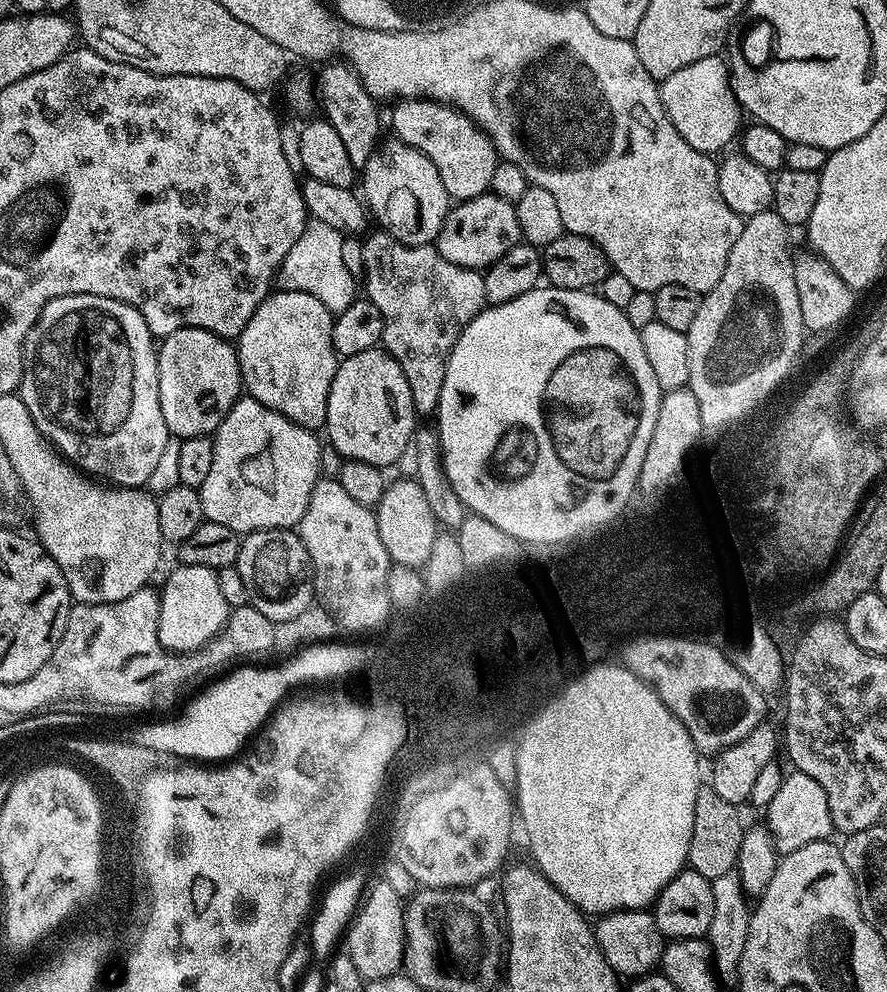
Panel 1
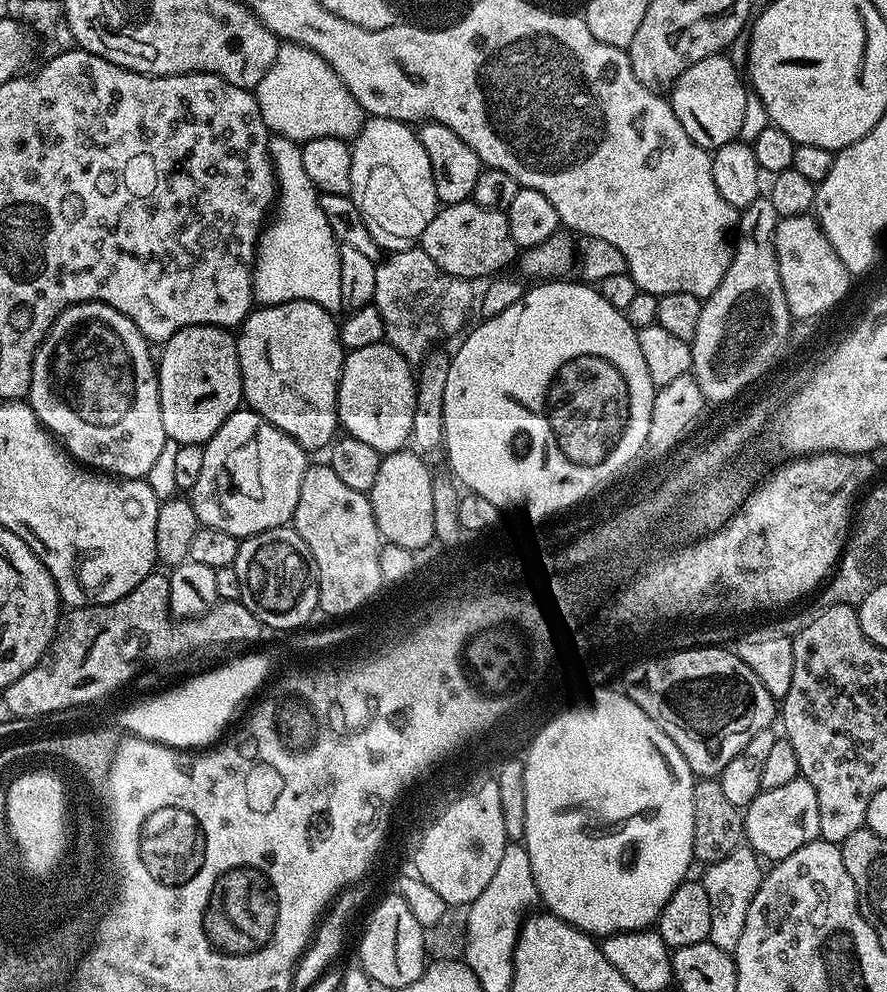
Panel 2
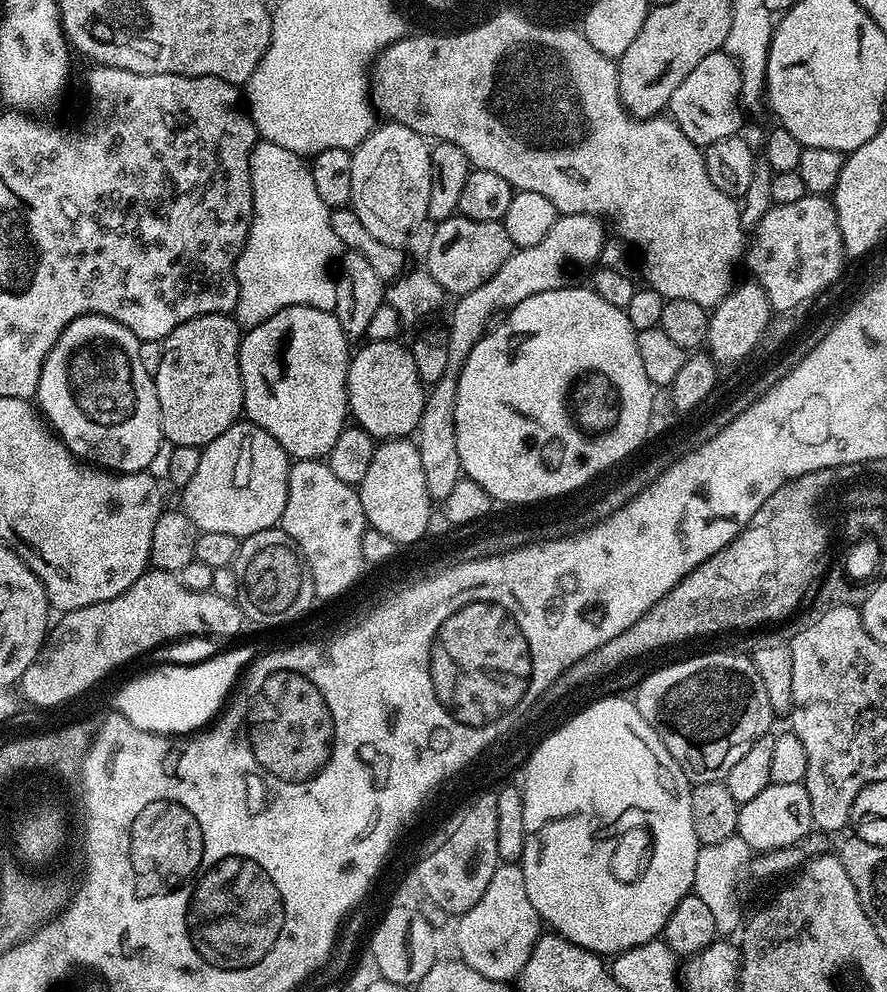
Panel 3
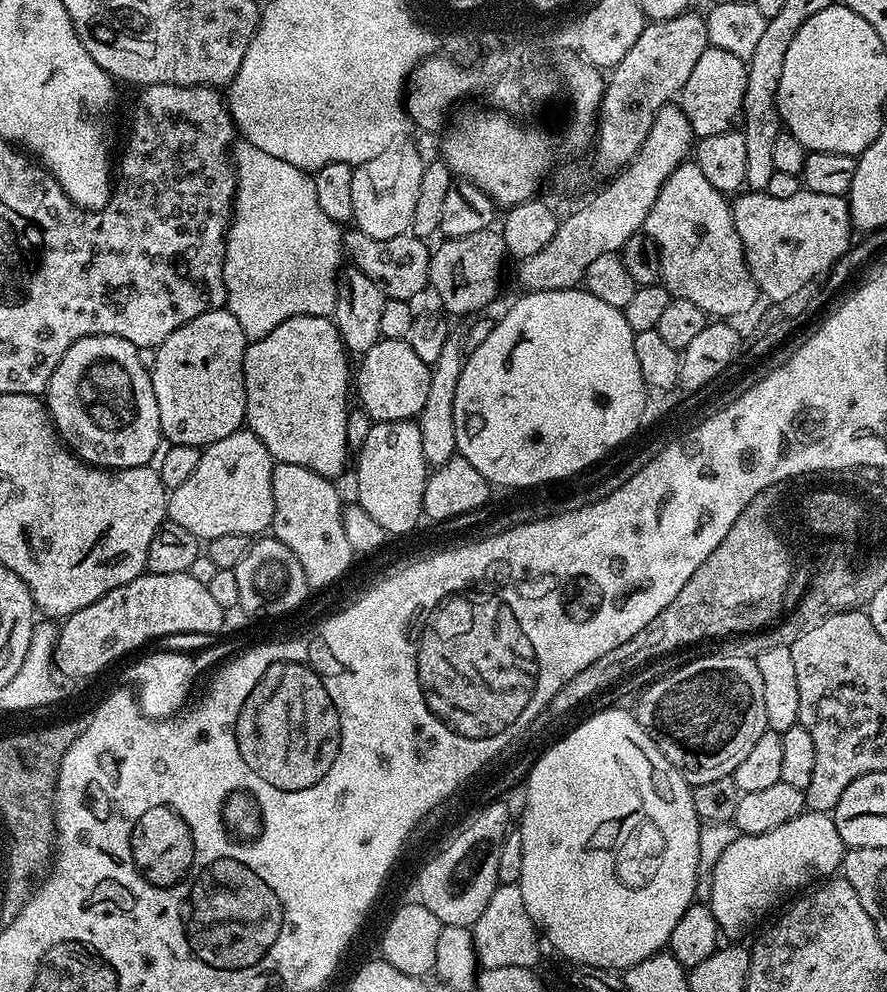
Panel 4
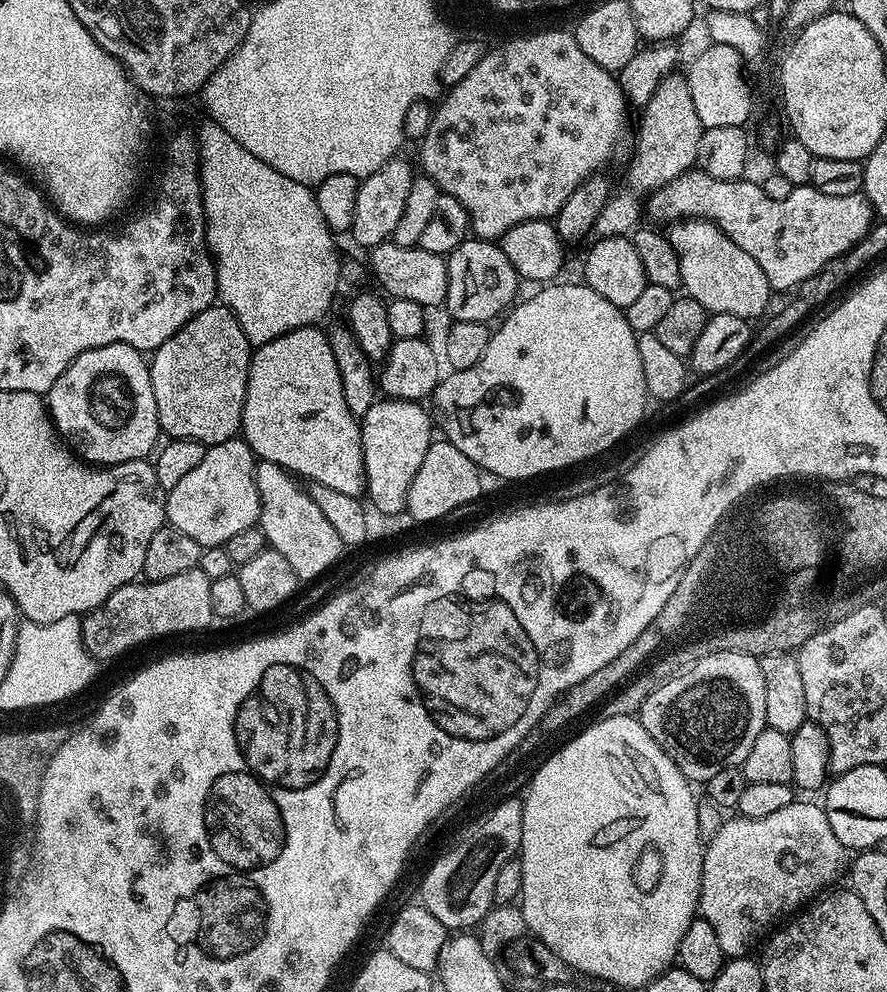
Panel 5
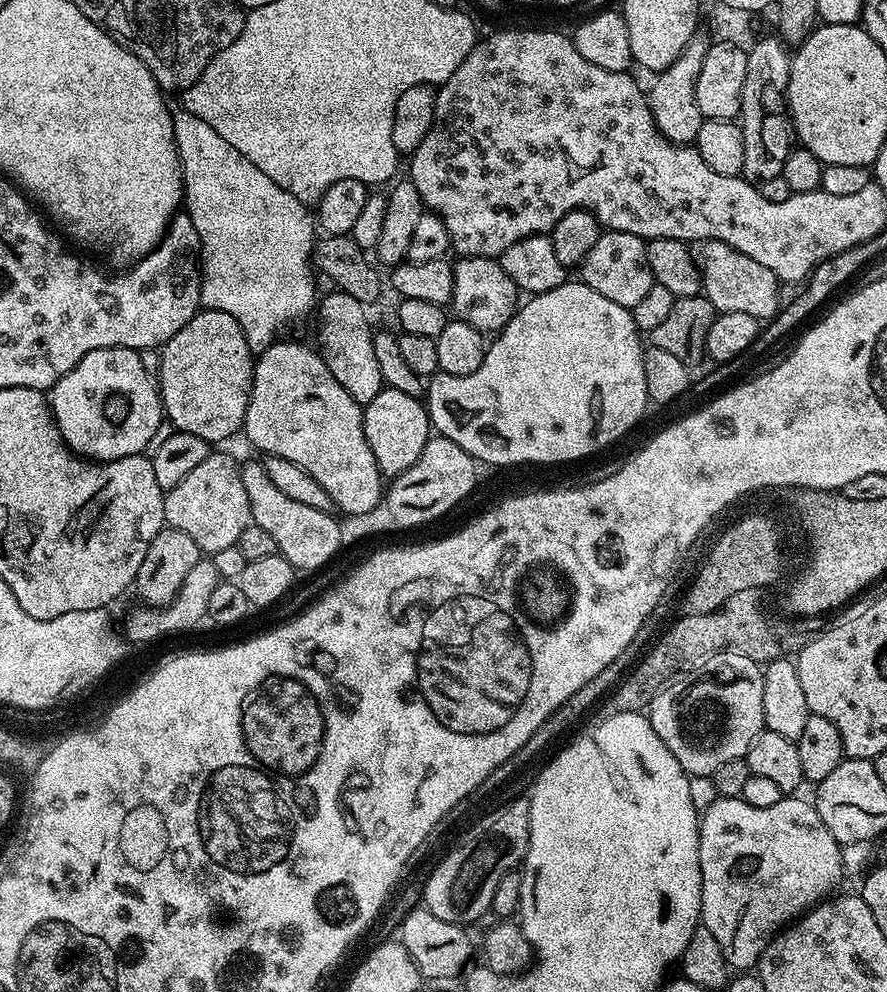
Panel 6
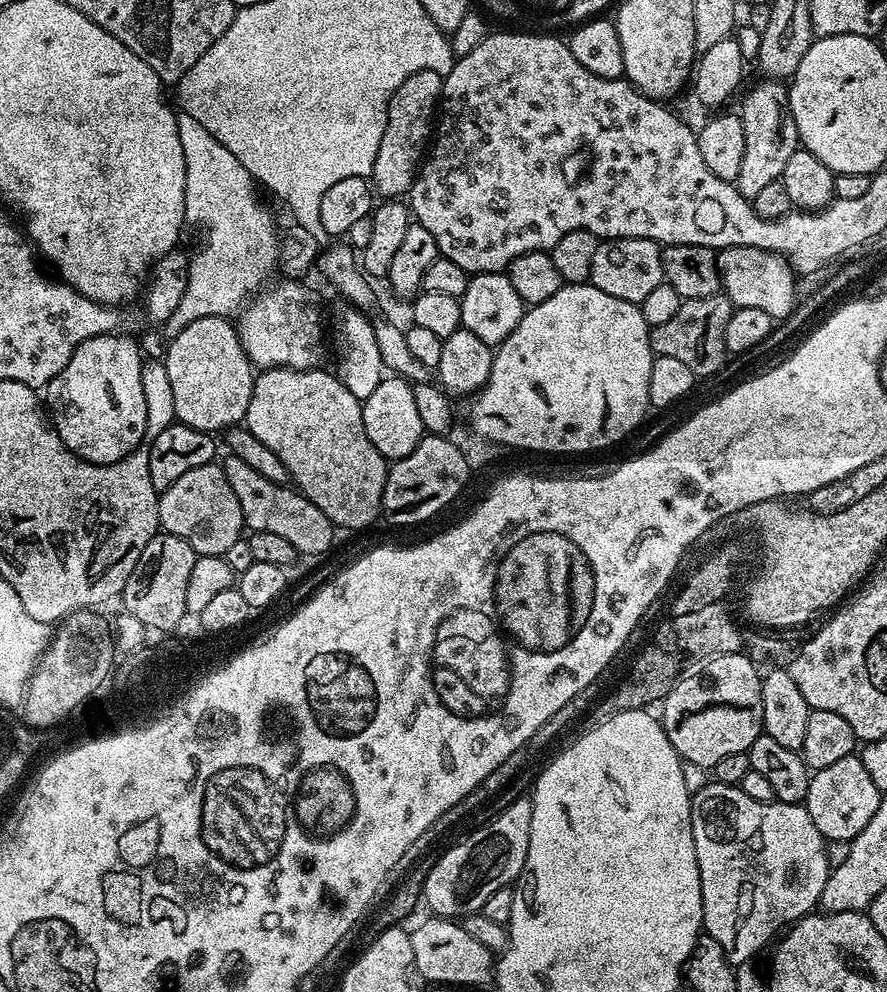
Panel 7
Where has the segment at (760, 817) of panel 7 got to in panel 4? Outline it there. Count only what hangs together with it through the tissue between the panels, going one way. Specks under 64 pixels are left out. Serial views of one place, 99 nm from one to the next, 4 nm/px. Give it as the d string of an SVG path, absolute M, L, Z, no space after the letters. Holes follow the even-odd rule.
M805 810L798 818L790 818L790 822L774 826L774 830L766 830L766 834L737 835L713 866L710 879L712 892L706 899L721 933L725 937L742 935L747 928L754 927L775 904L783 905L791 892L799 893L839 873L845 851L838 826L834 826L827 812Z

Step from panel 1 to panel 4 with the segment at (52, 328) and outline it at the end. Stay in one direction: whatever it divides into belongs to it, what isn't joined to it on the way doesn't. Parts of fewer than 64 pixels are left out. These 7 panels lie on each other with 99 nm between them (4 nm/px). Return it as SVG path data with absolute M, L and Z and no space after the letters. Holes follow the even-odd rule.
M87 336L78 338L62 354L62 362L54 370L46 389L46 407L52 416L61 440L86 464L97 468L142 468L151 465L154 450L158 450L160 419L158 398L154 398L154 386L149 369L140 361L141 349L126 338L117 336Z

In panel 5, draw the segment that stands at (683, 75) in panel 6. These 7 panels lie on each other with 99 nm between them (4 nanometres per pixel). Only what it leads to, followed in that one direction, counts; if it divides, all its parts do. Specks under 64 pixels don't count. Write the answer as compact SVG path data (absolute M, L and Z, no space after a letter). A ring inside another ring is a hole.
M673 74L662 78L654 94L650 94L650 102L644 104L639 116L636 153L632 156L632 165L629 166L628 177L624 180L625 192L620 192L617 196L616 193L609 195L606 206L598 214L594 229L597 237L628 236L641 223L642 201L645 197L681 173L689 171L698 158L698 142L702 138L704 127L702 122L698 122L694 101L690 99L687 75Z

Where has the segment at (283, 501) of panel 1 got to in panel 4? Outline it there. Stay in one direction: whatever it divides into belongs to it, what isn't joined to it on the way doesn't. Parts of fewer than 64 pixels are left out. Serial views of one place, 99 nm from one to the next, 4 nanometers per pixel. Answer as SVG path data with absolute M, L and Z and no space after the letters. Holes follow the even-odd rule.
M247 430L229 434L201 451L198 466L182 486L171 489L167 519L190 530L202 542L222 534L259 537L272 527L274 518L274 461L266 446Z

